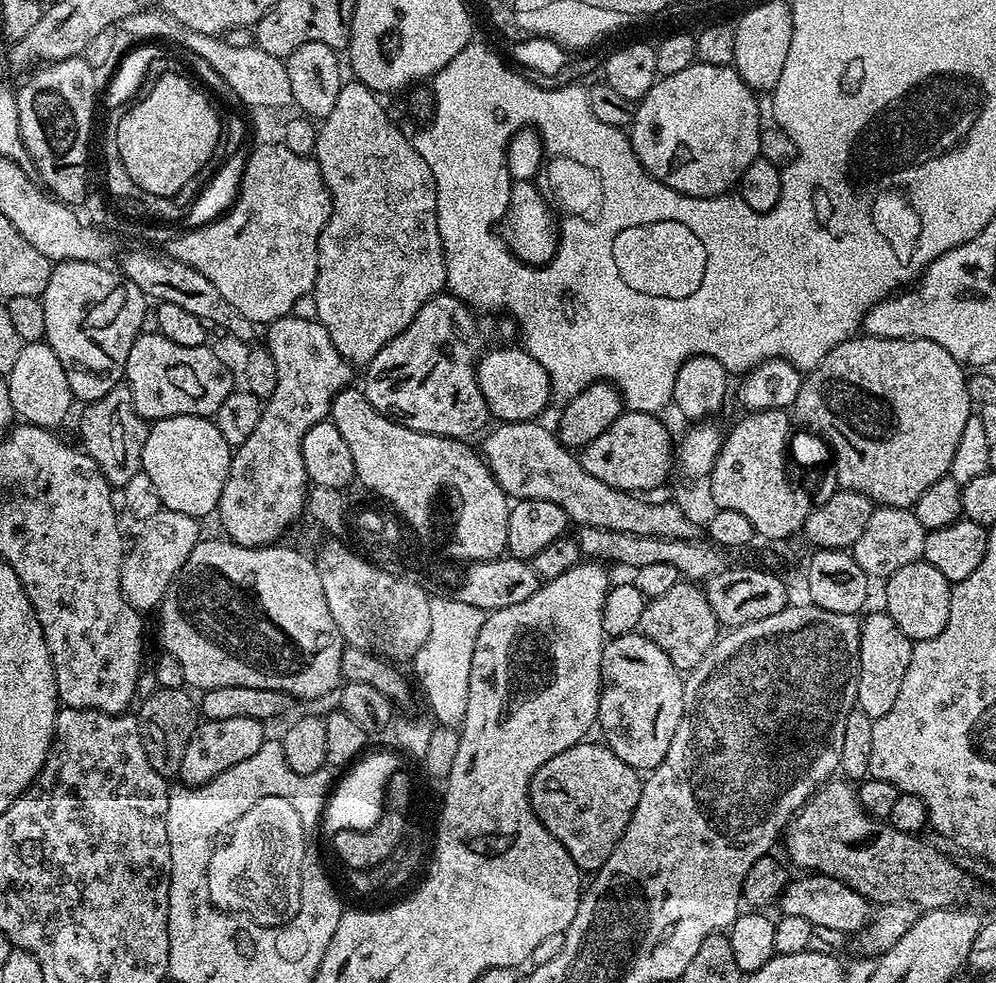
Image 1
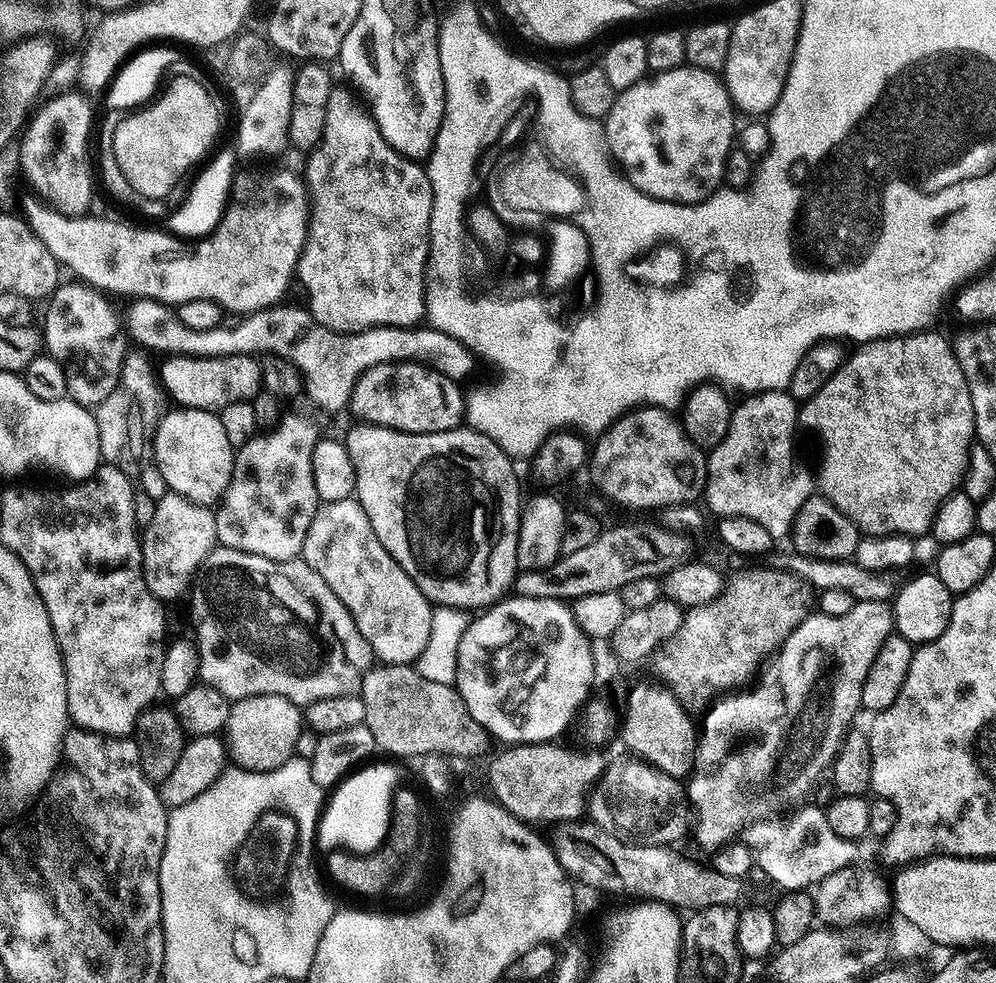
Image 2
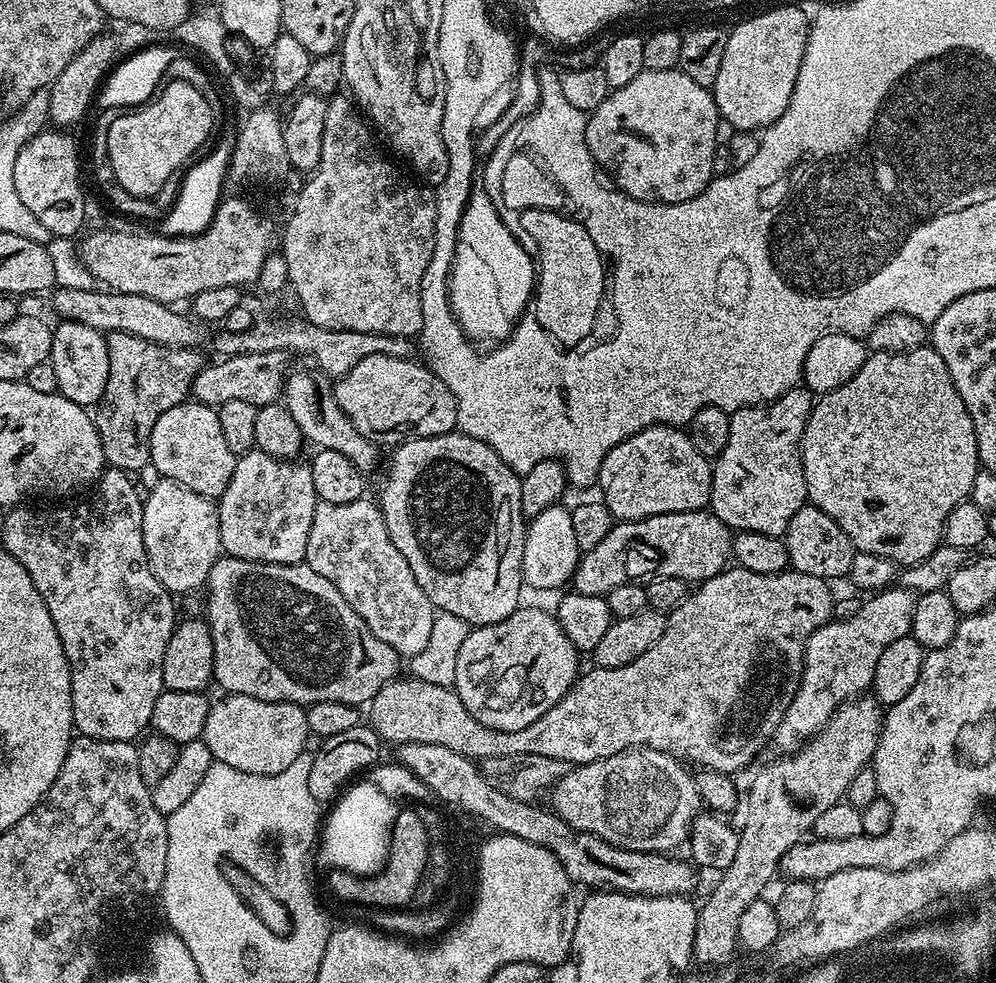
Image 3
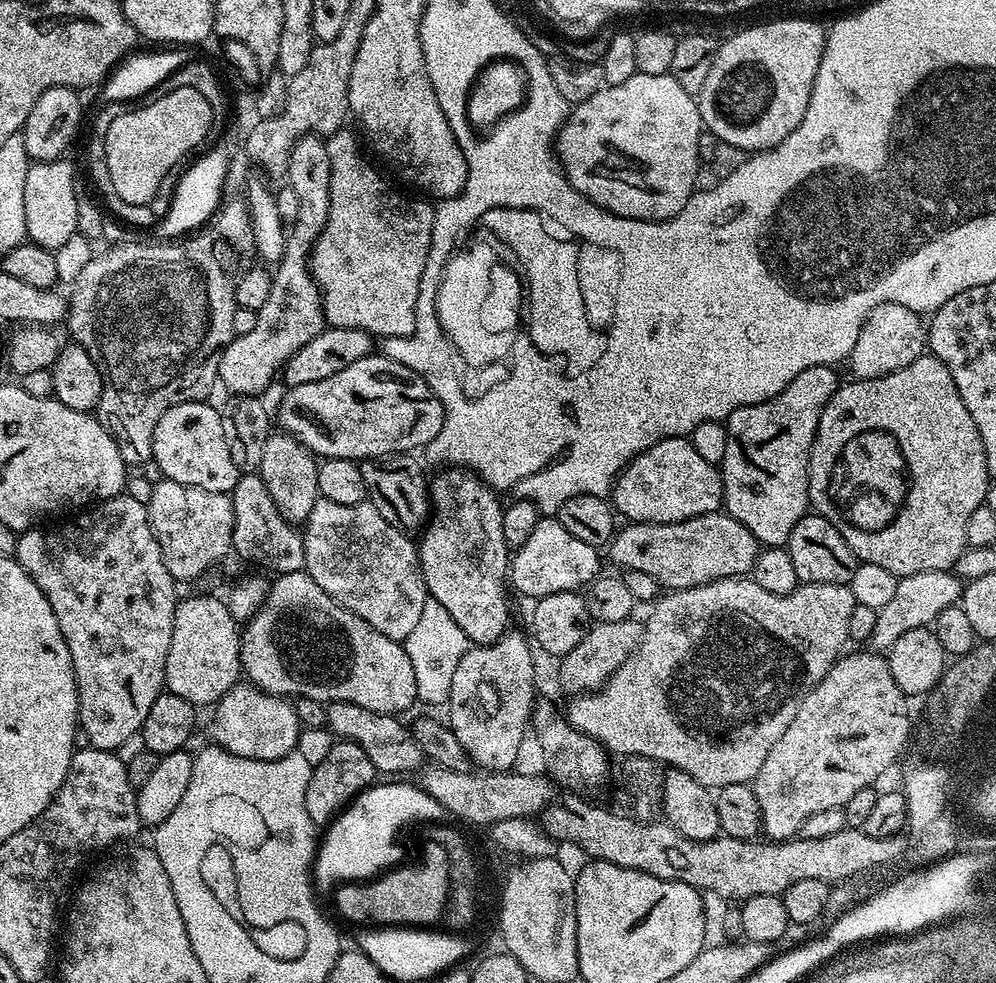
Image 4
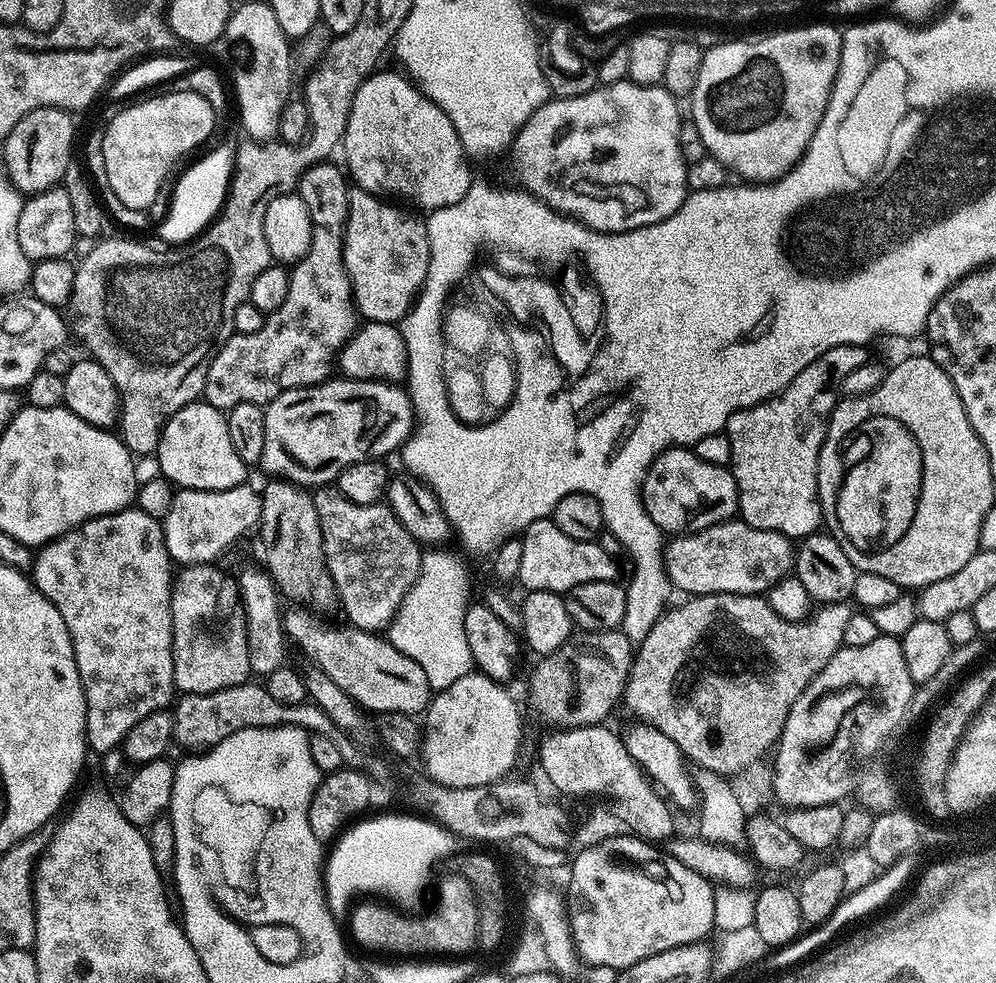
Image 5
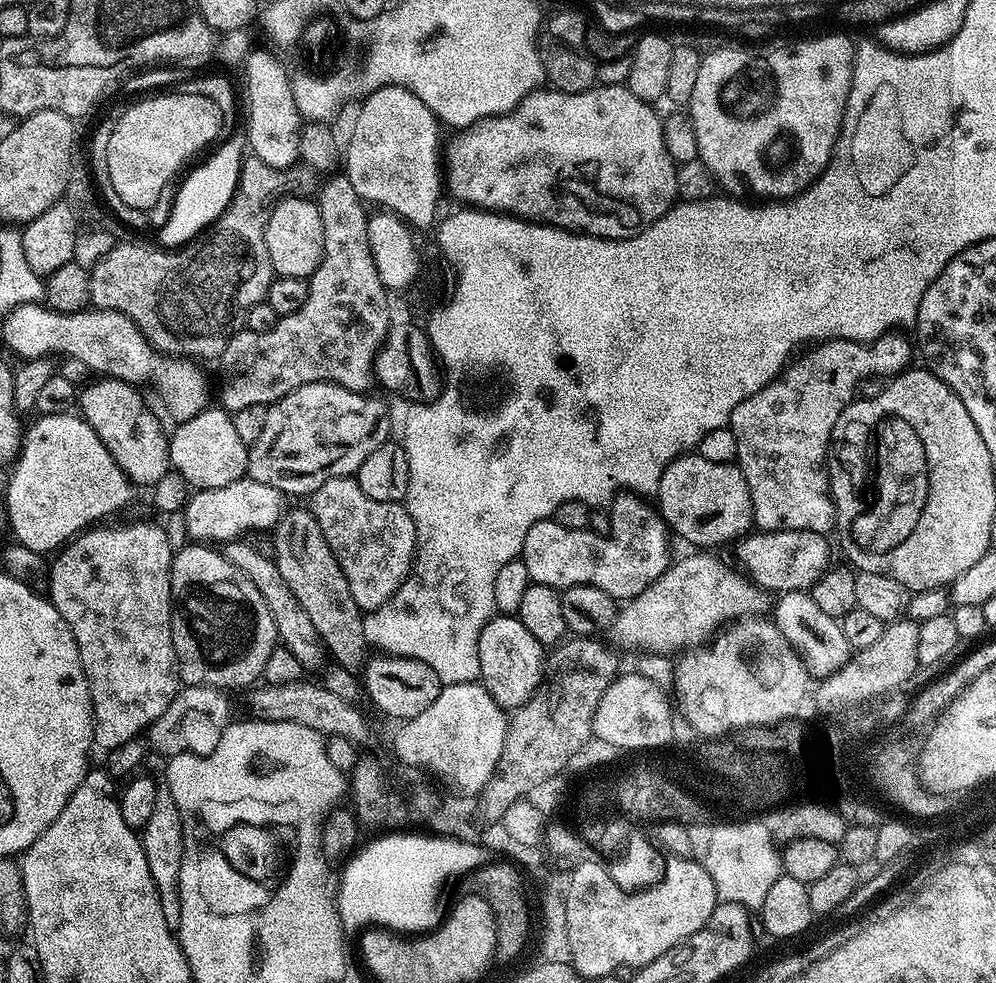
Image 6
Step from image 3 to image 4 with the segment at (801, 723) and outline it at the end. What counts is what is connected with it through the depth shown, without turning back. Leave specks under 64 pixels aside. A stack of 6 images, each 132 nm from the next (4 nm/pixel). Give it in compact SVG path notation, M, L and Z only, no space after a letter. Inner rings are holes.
M950 570L899 577L898 591L894 593L894 598L886 602L886 606L882 606L876 613L876 625L870 637L871 647L876 650L887 650L893 642L902 638L902 634L906 634L906 630L935 625L938 614L953 607L961 595L962 581Z

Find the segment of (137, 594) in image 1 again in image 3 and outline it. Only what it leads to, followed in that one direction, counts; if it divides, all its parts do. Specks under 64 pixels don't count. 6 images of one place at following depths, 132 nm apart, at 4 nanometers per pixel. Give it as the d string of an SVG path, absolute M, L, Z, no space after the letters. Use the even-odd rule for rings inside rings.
M162 478L156 486L150 488L149 497L144 501L144 513L142 514L142 542L144 543L146 554L148 555L150 570L154 574L154 578L158 578L158 582L162 582L162 586L167 592L179 594L179 592L192 592L195 588L203 589L205 585L207 585L208 575L214 566L214 562L219 560L222 555L222 549L220 547L220 513L217 505L213 503L209 497L198 494L194 490L190 490L178 482Z

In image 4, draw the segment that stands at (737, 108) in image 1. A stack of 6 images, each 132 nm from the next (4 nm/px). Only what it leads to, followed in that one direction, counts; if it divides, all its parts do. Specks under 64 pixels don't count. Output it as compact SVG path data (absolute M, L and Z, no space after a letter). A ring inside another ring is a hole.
M636 71L626 82L607 85L594 98L575 105L564 117L554 151L574 190L588 196L599 208L622 218L669 220L683 210L697 191L696 175L702 167L698 154L701 131L697 97L686 94L671 74L655 76Z

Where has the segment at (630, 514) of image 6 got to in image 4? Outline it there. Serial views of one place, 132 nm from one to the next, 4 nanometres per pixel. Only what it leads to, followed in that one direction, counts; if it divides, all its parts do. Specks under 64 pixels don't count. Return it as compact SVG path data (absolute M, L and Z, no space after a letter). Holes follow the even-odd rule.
M542 518L538 526L534 526L530 538L526 538L526 542L522 542L522 546L515 549L511 557L511 587L516 587L522 595L531 598L583 589L601 575L600 555L594 546L574 538L574 534L570 534L570 530L566 530L559 519Z

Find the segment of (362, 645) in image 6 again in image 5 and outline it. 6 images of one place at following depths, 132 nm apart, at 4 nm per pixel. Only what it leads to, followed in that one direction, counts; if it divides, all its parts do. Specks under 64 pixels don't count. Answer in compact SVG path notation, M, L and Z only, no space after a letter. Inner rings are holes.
M272 478L269 479L269 484L262 488L260 492L260 523L258 525L258 533L264 539L264 548L268 553L265 554L263 563L266 565L266 569L269 575L272 576L273 582L279 591L283 593L285 597L287 595L292 602L303 602L305 605L311 606L316 610L324 610L320 608L336 608L338 604L338 597L336 594L336 587L334 586L332 579L330 578L330 572L326 566L326 558L324 557L324 547L322 546L322 526L320 525L320 519L318 518L318 510L316 509L316 501L314 499L313 493L309 491L307 487L301 486L299 484L293 484L291 480L286 480L283 478Z

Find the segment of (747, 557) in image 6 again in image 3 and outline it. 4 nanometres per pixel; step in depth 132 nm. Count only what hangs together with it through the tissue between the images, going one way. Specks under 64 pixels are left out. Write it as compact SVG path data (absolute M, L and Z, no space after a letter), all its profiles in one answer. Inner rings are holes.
M711 511L671 512L617 523L589 552L583 553L570 584L575 591L607 597L614 586L653 574L703 582L723 572L732 554L733 533Z

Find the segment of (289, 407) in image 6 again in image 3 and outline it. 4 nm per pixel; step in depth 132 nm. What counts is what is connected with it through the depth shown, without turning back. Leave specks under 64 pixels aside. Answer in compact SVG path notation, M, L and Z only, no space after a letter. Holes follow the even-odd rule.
M371 356L362 358L354 370L339 377L334 384L334 393L338 406L349 416L350 422L357 427L364 436L375 441L377 445L395 446L406 440L441 436L456 428L456 403L454 394L423 363L415 364L415 359L390 358L389 356Z

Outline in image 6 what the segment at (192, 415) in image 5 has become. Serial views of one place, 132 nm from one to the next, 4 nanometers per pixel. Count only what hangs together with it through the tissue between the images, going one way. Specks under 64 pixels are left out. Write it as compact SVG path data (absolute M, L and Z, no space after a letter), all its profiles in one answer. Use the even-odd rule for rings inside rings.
M209 406L194 418L177 423L175 427L176 433L173 431L168 441L168 459L174 471L181 475L193 489L230 486L230 482L245 479L248 470L249 445L244 444L242 438L238 438L232 417L225 409Z

